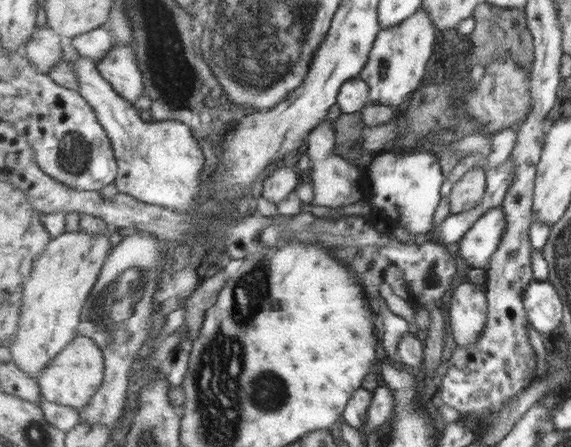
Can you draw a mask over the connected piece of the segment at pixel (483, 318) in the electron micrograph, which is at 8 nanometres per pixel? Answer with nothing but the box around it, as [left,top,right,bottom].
[447,280,489,348]

